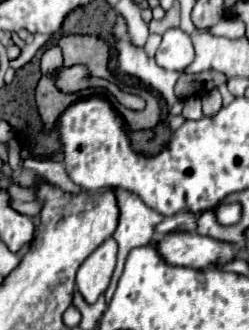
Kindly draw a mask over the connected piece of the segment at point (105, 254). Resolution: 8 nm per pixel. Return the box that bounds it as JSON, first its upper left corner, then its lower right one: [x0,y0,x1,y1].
[76,237,116,303]

